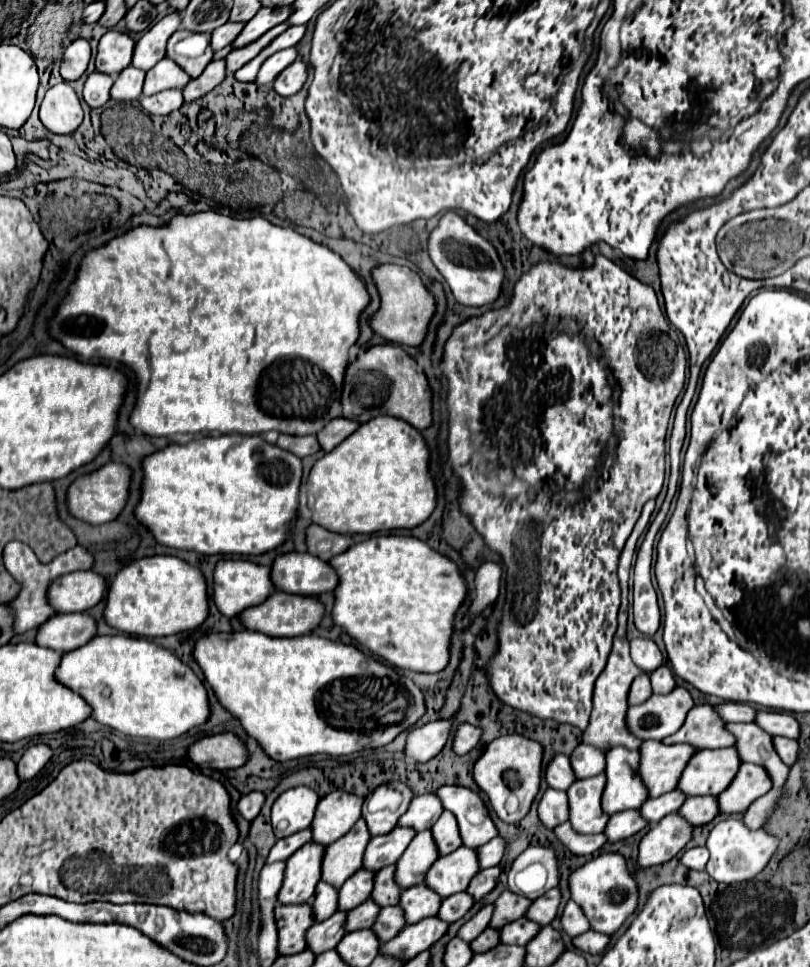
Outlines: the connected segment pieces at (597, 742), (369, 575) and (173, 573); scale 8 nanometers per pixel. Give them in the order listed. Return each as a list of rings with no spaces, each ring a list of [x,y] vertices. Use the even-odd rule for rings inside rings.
[[[656,499],[649,500],[643,507],[641,517],[631,533],[631,537],[627,539],[625,543],[625,549],[619,557],[619,583],[621,583],[621,609],[619,609],[619,629],[615,633],[615,639],[613,639],[613,649],[611,649],[611,655],[609,655],[609,661],[603,669],[603,673],[597,677],[597,683],[595,683],[595,693],[593,693],[593,713],[591,713],[591,721],[589,721],[589,727],[587,731],[583,733],[583,743],[589,743],[589,745],[595,745],[597,749],[601,751],[607,751],[611,747],[617,747],[617,745],[625,745],[627,749],[639,749],[643,739],[637,739],[635,735],[629,735],[629,729],[625,727],[625,711],[629,709],[629,703],[627,703],[627,695],[629,695],[629,687],[633,683],[633,679],[637,675],[641,675],[643,671],[637,669],[637,665],[631,661],[631,655],[629,655],[629,641],[625,637],[625,629],[627,629],[628,619],[628,594],[629,594],[629,573],[631,569],[631,561],[633,561],[633,553],[635,553],[635,547],[637,547],[637,539],[639,535],[643,533],[643,529],[646,529],[651,521],[651,515],[655,509]]]
[[[375,535],[367,541],[355,543],[349,551],[333,557],[329,563],[339,575],[339,585],[333,593],[333,621],[337,625],[391,667],[421,673],[439,673],[447,667],[451,633],[455,631],[455,613],[467,599],[469,591],[467,581],[453,559],[441,555],[415,537]]]
[[[143,557],[119,571],[107,595],[105,619],[111,627],[139,637],[165,637],[197,629],[209,617],[207,583],[197,565],[179,557]]]

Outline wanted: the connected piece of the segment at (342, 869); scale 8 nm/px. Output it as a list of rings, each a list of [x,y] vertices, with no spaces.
[[[359,819],[347,835],[325,847],[321,879],[333,887],[341,887],[349,875],[357,873],[363,867],[363,851],[369,839],[371,835],[365,827],[365,819]]]

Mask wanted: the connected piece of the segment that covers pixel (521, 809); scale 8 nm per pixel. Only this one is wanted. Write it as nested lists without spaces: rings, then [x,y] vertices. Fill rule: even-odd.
[[[505,735],[495,739],[493,743],[487,745],[485,753],[475,763],[475,781],[485,793],[495,813],[499,815],[499,819],[503,819],[505,823],[517,823],[529,813],[539,793],[541,775],[543,775],[543,747],[541,743],[533,739],[525,739],[523,735]],[[511,795],[517,797],[519,801],[517,811],[507,811],[505,807]]]

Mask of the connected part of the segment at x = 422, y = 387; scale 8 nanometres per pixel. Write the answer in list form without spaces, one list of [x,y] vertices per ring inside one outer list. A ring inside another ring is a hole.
[[[375,345],[347,367],[343,389],[343,417],[367,423],[377,415],[393,415],[423,431],[431,427],[431,387],[417,361],[399,345]]]

